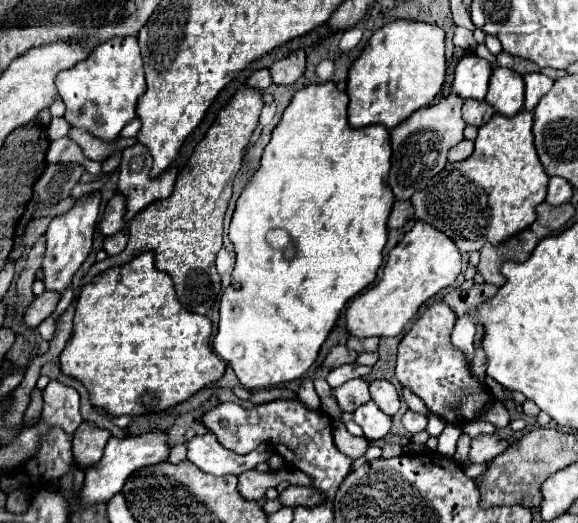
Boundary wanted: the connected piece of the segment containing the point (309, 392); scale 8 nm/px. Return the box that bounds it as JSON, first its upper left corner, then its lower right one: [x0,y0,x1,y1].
[297,380,321,410]

